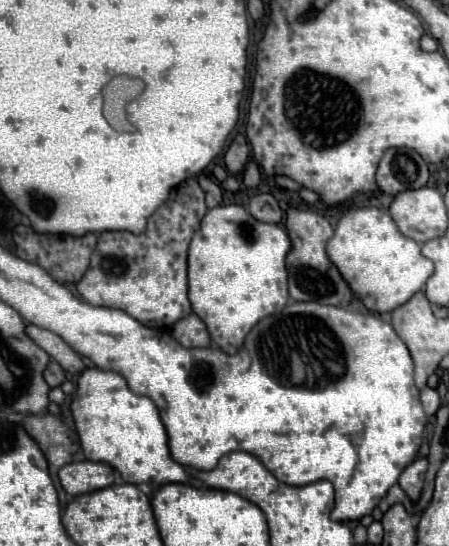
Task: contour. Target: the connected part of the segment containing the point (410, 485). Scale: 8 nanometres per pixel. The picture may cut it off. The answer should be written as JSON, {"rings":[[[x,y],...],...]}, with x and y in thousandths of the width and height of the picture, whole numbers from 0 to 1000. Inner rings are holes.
{"rings":[[[927,842],[927,846],[918,846],[918,850],[895,864],[895,875],[886,879],[886,886],[891,886],[895,897],[913,908],[918,919],[931,919],[931,916],[935,916],[949,857],[953,857],[953,846],[949,846],[949,842]]]}

